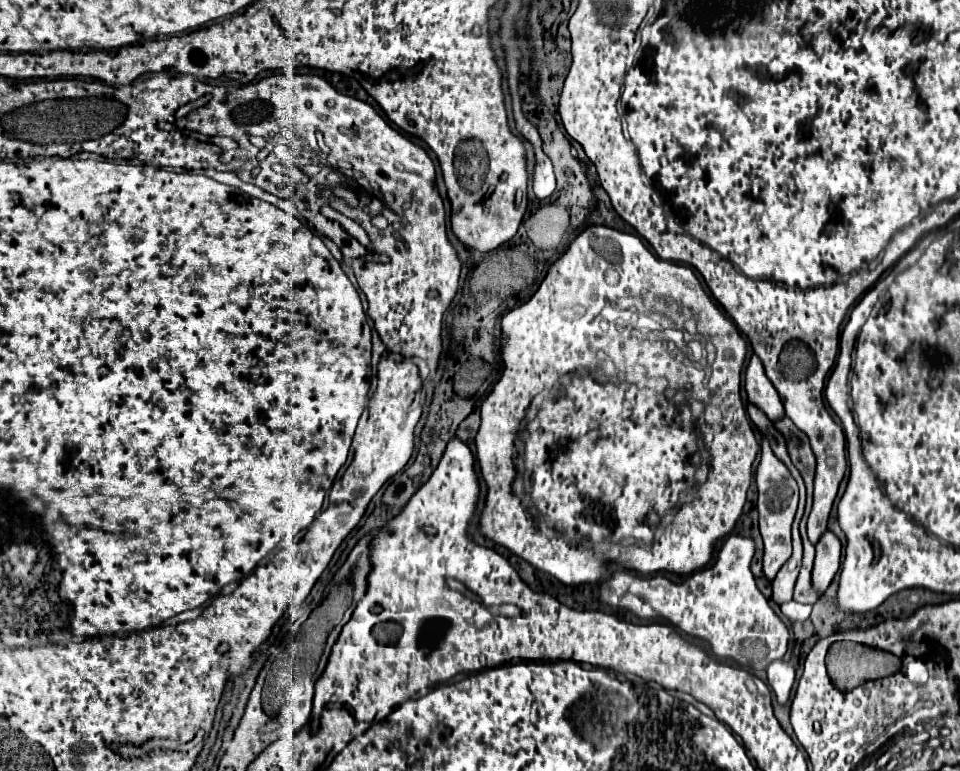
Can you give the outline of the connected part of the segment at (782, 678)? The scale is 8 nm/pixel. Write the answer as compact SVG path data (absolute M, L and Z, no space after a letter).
M782 659L774 661L768 667L768 685L776 693L778 703L784 705L790 697L792 685L794 685L794 667L792 667L792 663L784 663Z

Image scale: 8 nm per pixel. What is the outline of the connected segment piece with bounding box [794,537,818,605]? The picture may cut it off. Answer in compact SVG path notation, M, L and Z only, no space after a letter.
M806 537L802 541L804 541L804 559L802 559L802 569L800 569L796 587L794 587L794 601L814 605L818 601L818 595L812 587L812 577L810 577L812 563L814 563L814 547Z

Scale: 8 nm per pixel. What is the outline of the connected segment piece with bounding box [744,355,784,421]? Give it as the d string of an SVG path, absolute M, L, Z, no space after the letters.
M752 355L750 363L746 367L746 385L744 387L748 393L748 401L752 405L756 405L760 411L764 411L770 421L784 417L782 401L776 395L776 389L772 387L772 383L768 381L764 367L756 355Z

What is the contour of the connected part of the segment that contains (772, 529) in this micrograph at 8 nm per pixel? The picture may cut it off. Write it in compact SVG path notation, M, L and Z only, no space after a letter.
M762 439L762 459L756 469L756 483L758 483L758 525L760 535L764 541L764 575L768 581L776 577L784 561L792 555L792 539L790 539L790 527L792 519L796 515L798 507L798 485L786 465L772 453L766 439Z

